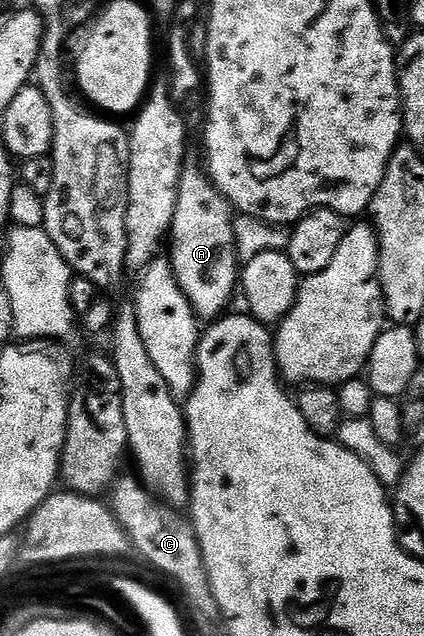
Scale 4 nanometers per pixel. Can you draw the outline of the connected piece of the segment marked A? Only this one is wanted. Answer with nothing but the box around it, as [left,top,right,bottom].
[169,167,241,322]

